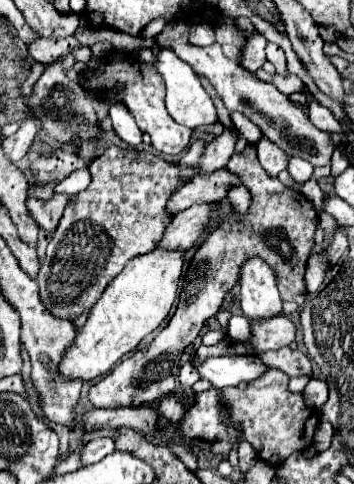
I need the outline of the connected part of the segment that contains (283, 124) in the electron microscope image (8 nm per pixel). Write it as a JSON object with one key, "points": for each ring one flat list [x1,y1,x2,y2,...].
{"points":[[172,22,158,36,154,36,154,44,158,46,158,50,170,48,172,52,176,52,180,56,180,60,188,62,200,76,204,76,216,88,218,96,222,98,224,106,230,112,238,110,244,116,248,116,262,130,262,134,268,136,274,144,278,144,286,154,304,158,312,166,320,166,320,168,332,166,334,144,330,142,330,136,326,132,318,130,300,106,290,102,288,96,278,92,272,84,258,80,252,72,244,70,238,62,226,58,220,44,212,44,212,46,204,46,204,48,192,46,188,40,188,28,190,26,186,22]]}

